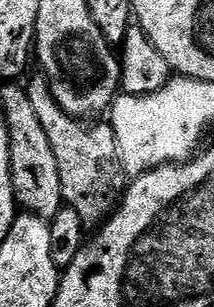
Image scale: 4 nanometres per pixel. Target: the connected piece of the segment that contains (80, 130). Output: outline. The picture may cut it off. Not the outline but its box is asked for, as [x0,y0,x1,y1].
[26,75,126,226]

